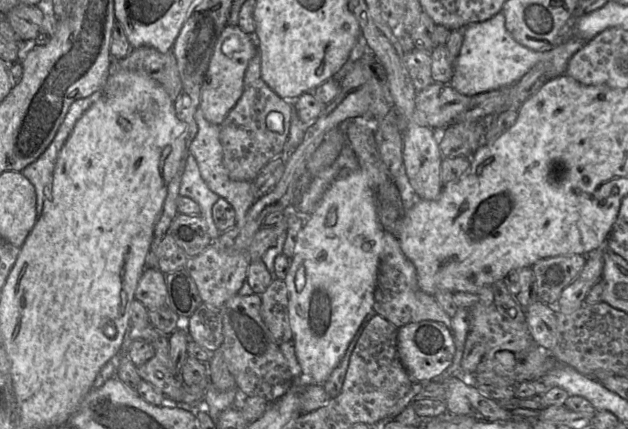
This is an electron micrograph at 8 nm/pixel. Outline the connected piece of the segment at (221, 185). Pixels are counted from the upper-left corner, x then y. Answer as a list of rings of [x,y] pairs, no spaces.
[[[200,107],[195,111],[197,133],[188,151],[195,157],[200,174],[211,191],[229,202],[235,212],[237,225],[243,224],[243,219],[253,203],[259,198],[253,182],[230,179],[223,164],[223,148],[220,142],[220,126],[205,119]]]

